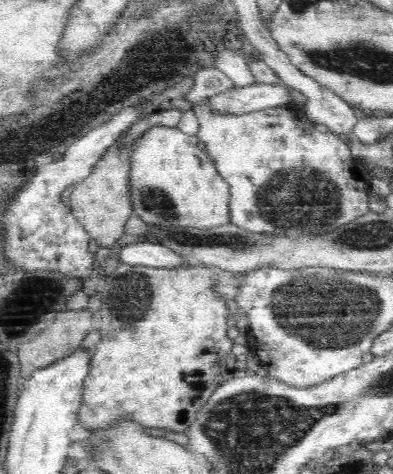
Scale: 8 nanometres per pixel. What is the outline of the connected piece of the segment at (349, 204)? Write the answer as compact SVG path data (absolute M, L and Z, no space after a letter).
M203 100L191 109L200 125L198 138L206 145L219 175L230 187L229 217L231 223L253 233L299 239L319 237L343 227L357 217L369 213L369 181L367 166L355 159L345 137L321 133L307 117L304 109L287 104L243 115L213 113L211 100Z

